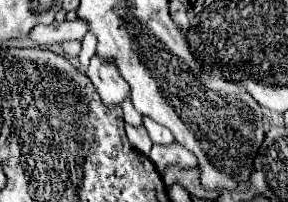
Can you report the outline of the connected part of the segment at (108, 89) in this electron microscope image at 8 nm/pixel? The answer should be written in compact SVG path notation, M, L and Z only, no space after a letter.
M97 54L91 58L87 78L93 82L95 90L101 94L107 106L121 104L129 96L129 86L119 74L119 68L113 62L103 62L103 58L99 58Z

